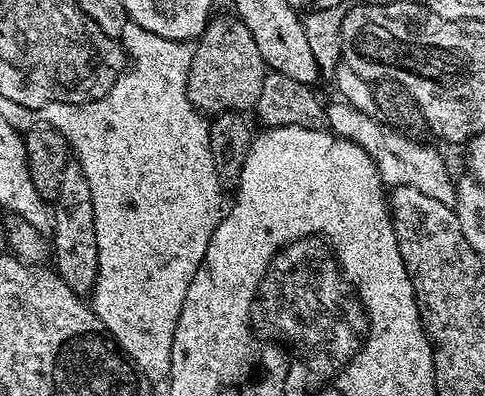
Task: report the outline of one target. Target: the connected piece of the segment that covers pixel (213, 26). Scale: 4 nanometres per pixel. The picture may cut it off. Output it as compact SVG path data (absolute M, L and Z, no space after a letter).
M230 16L211 17L191 53L186 89L194 109L204 114L253 111L258 105L268 71L250 30L236 16Z

